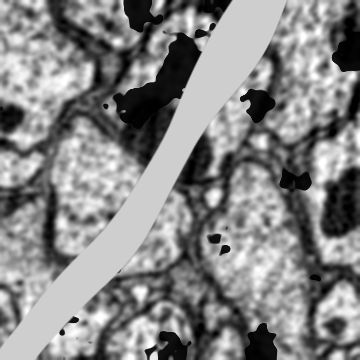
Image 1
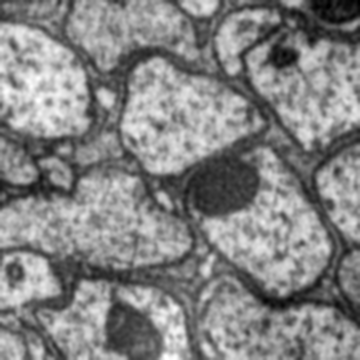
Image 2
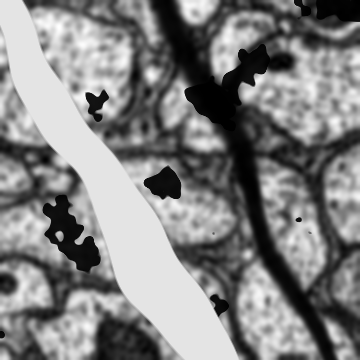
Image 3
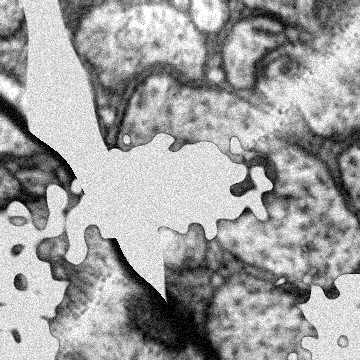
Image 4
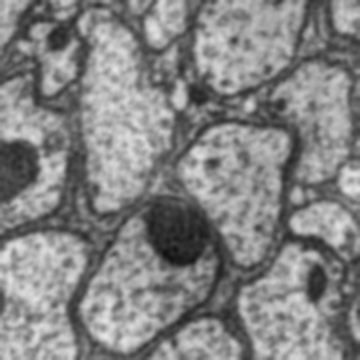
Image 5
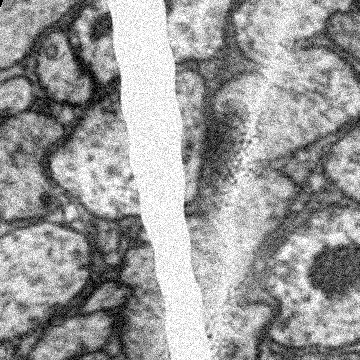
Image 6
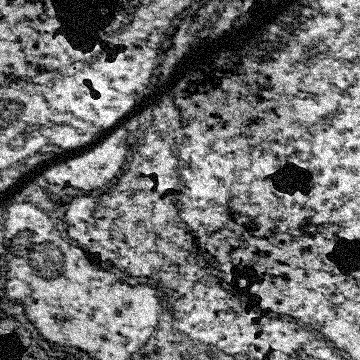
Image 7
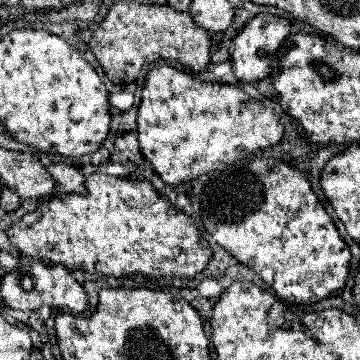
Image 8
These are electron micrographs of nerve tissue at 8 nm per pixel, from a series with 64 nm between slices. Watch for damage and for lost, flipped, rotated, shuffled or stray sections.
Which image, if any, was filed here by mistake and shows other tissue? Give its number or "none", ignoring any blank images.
7

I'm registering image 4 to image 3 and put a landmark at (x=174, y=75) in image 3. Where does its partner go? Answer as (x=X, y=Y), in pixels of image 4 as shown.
(x=119, y=119)

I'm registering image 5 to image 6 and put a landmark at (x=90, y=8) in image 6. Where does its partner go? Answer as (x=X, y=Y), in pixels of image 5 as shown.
(x=336, y=300)

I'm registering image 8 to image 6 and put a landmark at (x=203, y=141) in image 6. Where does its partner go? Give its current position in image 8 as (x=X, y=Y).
(x=220, y=163)

